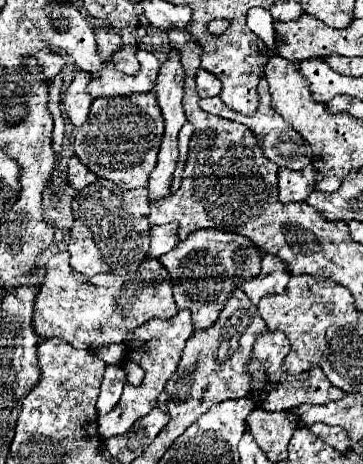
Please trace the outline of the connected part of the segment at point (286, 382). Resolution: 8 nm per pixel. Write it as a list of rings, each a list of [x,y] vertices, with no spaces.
[[[267,331],[267,333],[257,337],[257,341],[253,345],[253,351],[251,351],[251,361],[247,363],[247,373],[251,375],[251,391],[249,391],[249,395],[255,401],[257,409],[287,411],[287,409],[297,407],[301,403],[317,403],[317,405],[321,405],[321,403],[339,401],[339,399],[345,397],[345,391],[341,391],[339,387],[331,385],[331,381],[327,381],[327,377],[319,369],[319,365],[311,365],[309,377],[305,381],[301,377],[291,377],[283,369],[283,361],[285,361],[289,351],[291,351],[291,343],[279,331]]]

